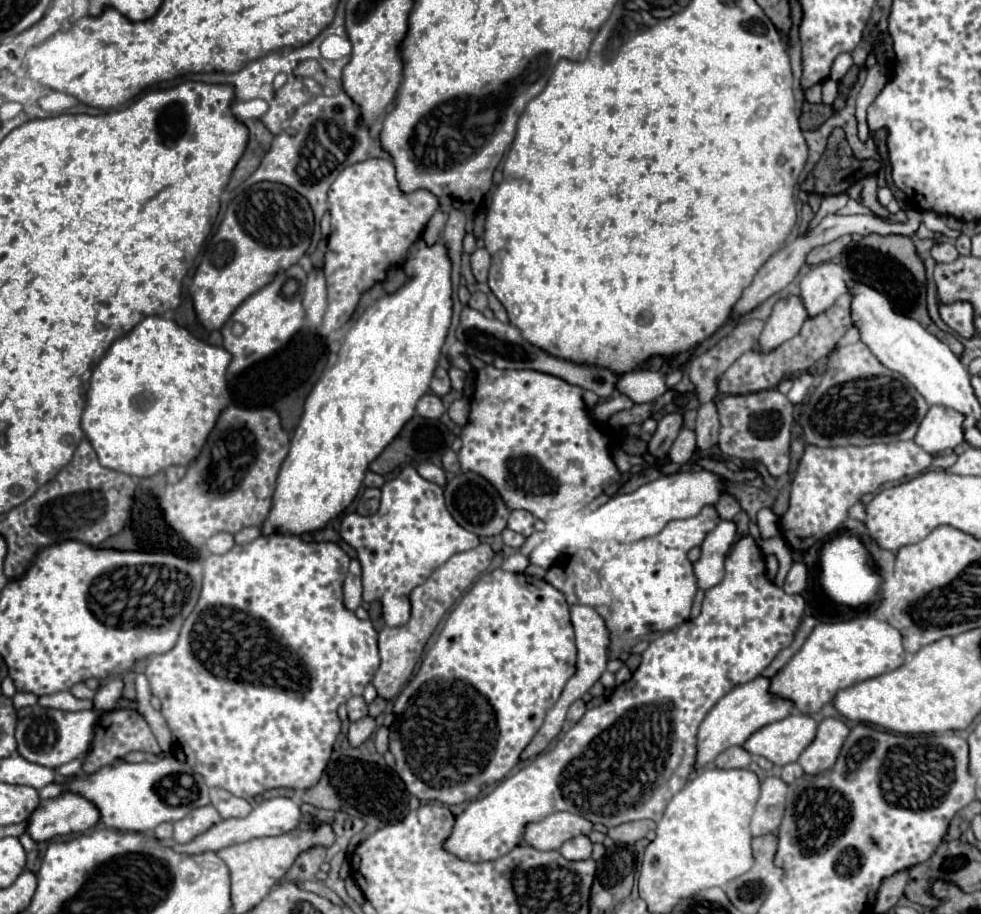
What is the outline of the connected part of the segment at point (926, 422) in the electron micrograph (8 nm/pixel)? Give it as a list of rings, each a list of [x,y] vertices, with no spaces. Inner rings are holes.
[[[930,406],[914,440],[928,454],[954,450],[964,442],[962,424],[964,424],[964,414],[946,406]]]

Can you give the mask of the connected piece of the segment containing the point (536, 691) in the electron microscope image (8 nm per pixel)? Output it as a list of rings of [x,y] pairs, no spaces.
[[[500,568],[482,574],[480,580],[462,596],[462,600],[450,612],[438,640],[426,652],[418,674],[396,696],[396,702],[392,708],[396,718],[390,726],[390,746],[398,762],[398,776],[404,780],[408,792],[420,800],[438,800],[442,804],[462,804],[462,802],[474,800],[482,792],[484,786],[502,780],[518,764],[520,752],[526,748],[532,736],[540,730],[546,712],[556,704],[568,678],[572,678],[574,672],[576,672],[576,642],[572,638],[572,620],[570,620],[570,606],[566,602],[566,596],[560,590],[556,590],[552,584],[548,584],[546,580],[538,580],[526,574],[504,572]]]

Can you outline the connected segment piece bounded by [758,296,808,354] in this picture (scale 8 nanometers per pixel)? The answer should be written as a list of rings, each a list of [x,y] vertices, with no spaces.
[[[788,296],[774,304],[772,316],[766,320],[766,326],[760,334],[760,352],[768,354],[776,346],[784,344],[788,338],[794,338],[800,332],[800,326],[808,318],[806,308],[800,298]]]

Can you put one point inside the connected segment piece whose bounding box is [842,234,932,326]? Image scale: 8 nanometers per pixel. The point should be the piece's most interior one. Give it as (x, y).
(890, 264)

